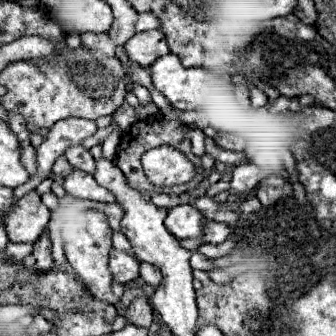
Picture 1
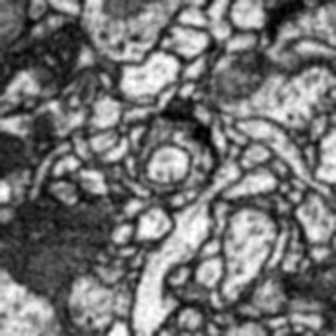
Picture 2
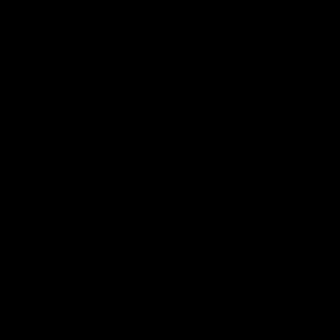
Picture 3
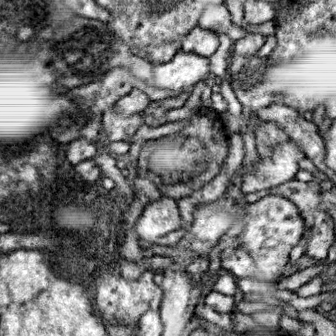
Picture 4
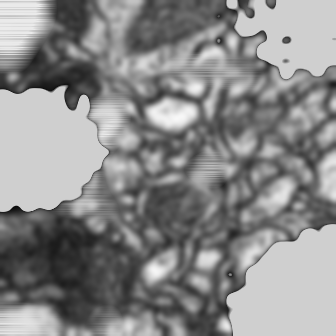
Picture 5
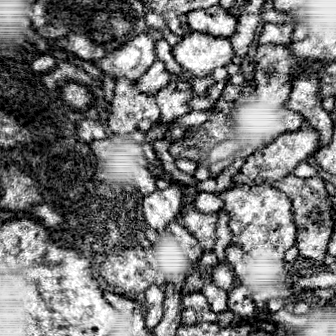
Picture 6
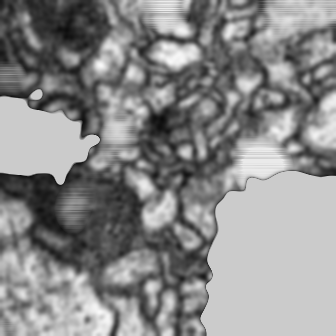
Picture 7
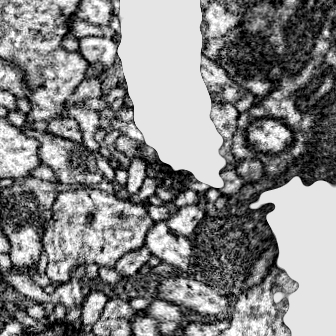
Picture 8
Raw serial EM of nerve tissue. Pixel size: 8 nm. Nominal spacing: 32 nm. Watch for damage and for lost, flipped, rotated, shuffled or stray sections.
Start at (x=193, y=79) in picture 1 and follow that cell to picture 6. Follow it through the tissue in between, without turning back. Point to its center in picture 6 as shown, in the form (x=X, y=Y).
(x=201, y=54)

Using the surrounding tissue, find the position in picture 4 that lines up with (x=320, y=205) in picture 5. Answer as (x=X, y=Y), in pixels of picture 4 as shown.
(x=326, y=176)

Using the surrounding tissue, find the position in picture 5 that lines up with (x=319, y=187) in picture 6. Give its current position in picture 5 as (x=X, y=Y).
(x=315, y=216)

